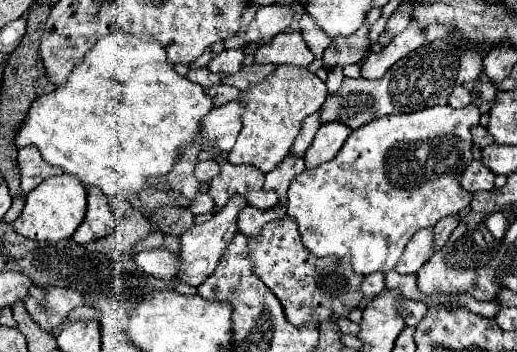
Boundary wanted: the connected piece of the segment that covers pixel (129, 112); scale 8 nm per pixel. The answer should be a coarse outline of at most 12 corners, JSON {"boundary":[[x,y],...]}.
{"boundary":[[105,35],[17,147],[131,205],[213,109],[157,43]]}

